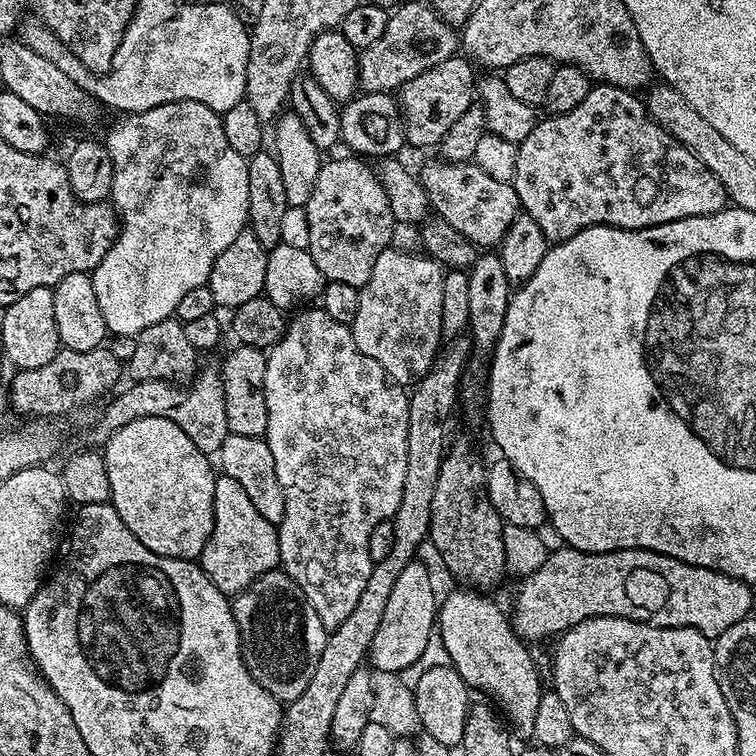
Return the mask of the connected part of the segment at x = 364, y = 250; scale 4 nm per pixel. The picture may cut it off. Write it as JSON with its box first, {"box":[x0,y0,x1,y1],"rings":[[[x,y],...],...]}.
{"box":[302,154,394,288],"rings":[[[344,154],[341,160],[325,159],[318,170],[313,189],[302,213],[308,219],[308,242],[306,249],[313,256],[318,270],[325,281],[346,282],[346,286],[363,288],[370,278],[370,270],[374,270],[374,262],[378,262],[378,254],[382,254],[391,242],[391,228],[394,223],[390,202],[386,198],[386,190],[382,190],[382,182],[376,177],[371,167],[367,168],[363,159],[352,154]]]}

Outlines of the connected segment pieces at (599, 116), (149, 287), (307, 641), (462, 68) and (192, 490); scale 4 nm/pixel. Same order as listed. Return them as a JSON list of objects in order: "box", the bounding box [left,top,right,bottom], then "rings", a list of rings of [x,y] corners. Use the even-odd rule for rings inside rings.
[{"box":[510,83,729,242],"rings":[[[597,83],[590,90],[590,94],[586,94],[586,99],[576,109],[570,110],[570,114],[549,115],[548,120],[541,119],[534,126],[534,130],[530,130],[530,134],[526,134],[526,138],[517,147],[516,165],[510,182],[518,194],[521,209],[530,218],[534,218],[534,222],[538,222],[542,234],[546,234],[546,238],[550,242],[569,240],[574,234],[599,224],[605,224],[611,228],[649,228],[682,218],[705,216],[721,212],[729,203],[722,182],[718,182],[718,178],[714,174],[710,174],[708,167],[702,162],[698,162],[696,155],[686,146],[682,146],[682,142],[678,142],[670,134],[666,134],[666,130],[662,130],[662,126],[658,126],[658,122],[652,120],[652,115],[648,113],[645,101],[641,97],[639,100],[636,96],[639,95],[635,91],[616,88],[612,84]]]},{"box":[90,102,250,336],"rings":[[[170,102],[162,106],[154,106],[154,110],[133,112],[125,115],[106,135],[106,143],[112,159],[112,194],[110,203],[118,213],[121,223],[120,232],[116,240],[106,250],[106,258],[98,262],[90,275],[94,282],[94,295],[98,298],[98,306],[102,310],[102,322],[106,322],[112,336],[134,336],[146,326],[154,326],[154,322],[162,322],[175,317],[179,300],[196,287],[207,284],[210,270],[214,270],[214,262],[218,262],[218,254],[238,238],[246,230],[248,222],[248,207],[250,206],[250,178],[248,177],[248,162],[238,150],[232,149],[230,142],[226,142],[226,130],[222,130],[221,113],[210,110],[210,106],[202,106],[202,102]]]},{"box":[231,570,329,702],"rings":[[[273,570],[237,594],[231,605],[246,670],[274,699],[291,702],[298,698],[314,675],[314,666],[322,658],[329,634],[329,629],[322,626],[322,618],[314,614],[306,594],[283,570]]]},{"box":[398,55,474,148],"rings":[[[463,55],[452,56],[446,62],[438,62],[438,66],[430,66],[426,74],[406,82],[398,89],[398,103],[404,118],[404,134],[409,145],[416,148],[428,148],[439,145],[440,139],[454,126],[454,121],[466,114],[466,110],[474,103],[474,76],[472,80],[473,65]]]},{"box":[102,418,217,561],"rings":[[[138,418],[134,422],[126,422],[126,426],[117,428],[107,437],[102,447],[102,455],[106,462],[106,474],[110,477],[111,506],[126,522],[130,534],[159,556],[195,561],[202,554],[210,534],[214,530],[214,482],[217,473],[210,461],[209,453],[198,450],[190,438],[186,438],[186,430],[170,418]]]}]

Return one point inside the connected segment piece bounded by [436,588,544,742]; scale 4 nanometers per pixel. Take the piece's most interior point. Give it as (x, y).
(484, 649)

